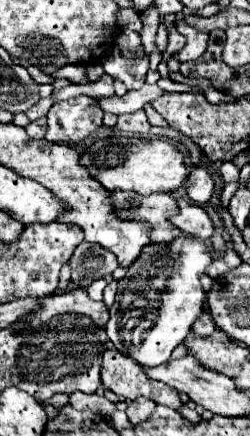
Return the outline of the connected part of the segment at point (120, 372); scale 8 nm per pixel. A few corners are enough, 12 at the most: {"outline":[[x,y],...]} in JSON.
{"outline":[[103,352],[101,382],[123,400],[145,396],[173,410],[175,388],[135,360]]}

